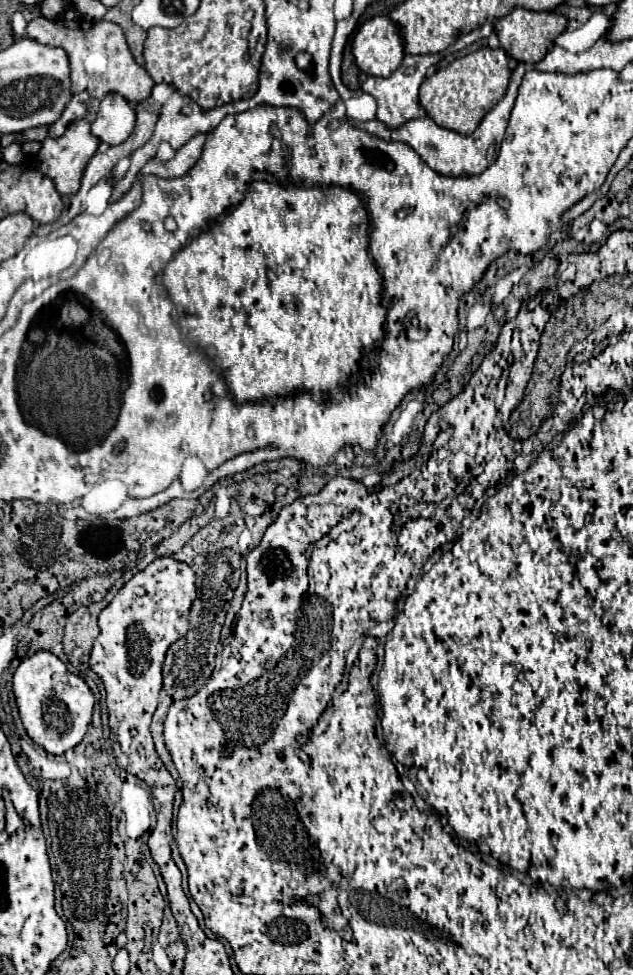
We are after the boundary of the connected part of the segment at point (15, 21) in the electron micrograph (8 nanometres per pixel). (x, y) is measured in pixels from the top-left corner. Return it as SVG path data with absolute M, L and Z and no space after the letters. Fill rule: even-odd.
M17 11L17 13L13 15L11 25L13 25L13 37L15 37L15 39L25 37L25 27L27 27L27 21L25 21L25 17L21 15L21 11Z

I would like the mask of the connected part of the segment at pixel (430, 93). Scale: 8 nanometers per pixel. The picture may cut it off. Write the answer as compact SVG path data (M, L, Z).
M481 47L479 51L455 59L449 67L439 69L435 75L427 77L421 85L419 99L427 115L439 127L457 131L461 135L471 135L479 127L481 119L503 99L509 85L509 77L509 55L501 47Z

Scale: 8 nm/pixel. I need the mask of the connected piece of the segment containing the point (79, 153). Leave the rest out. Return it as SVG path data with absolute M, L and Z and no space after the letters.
M91 99L91 105L89 105L89 111L83 119L77 119L73 121L73 125L67 127L67 131L61 135L61 137L47 137L43 141L43 147L41 151L37 153L37 169L41 173L45 173L47 177L51 177L55 181L55 187L61 195L73 195L77 193L79 185L81 185L81 177L83 177L83 171L85 171L85 165L89 163L89 159L95 155L97 147L99 147L99 139L91 135L91 123L95 121L95 115L99 111L99 99Z

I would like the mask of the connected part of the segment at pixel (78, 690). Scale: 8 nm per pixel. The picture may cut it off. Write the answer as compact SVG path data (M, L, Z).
M37 651L21 661L13 675L13 693L27 735L51 755L77 747L91 723L95 697L83 679L69 673L65 663L49 651Z

